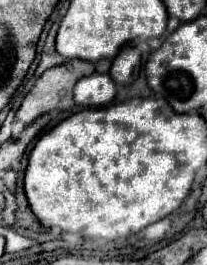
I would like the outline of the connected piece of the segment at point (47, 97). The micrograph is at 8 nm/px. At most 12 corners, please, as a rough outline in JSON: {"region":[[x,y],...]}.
{"region":[[68,60],[46,70],[24,98],[24,126],[74,106],[72,88],[94,64]]}

